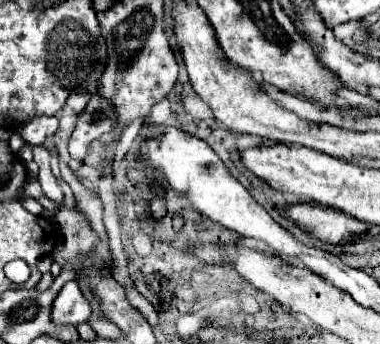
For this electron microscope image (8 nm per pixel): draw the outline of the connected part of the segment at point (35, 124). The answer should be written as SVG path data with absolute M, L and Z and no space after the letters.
M43 115L43 117L33 117L23 125L19 125L17 133L27 143L45 143L49 137L53 137L53 133L57 131L57 125L59 125L57 117Z

